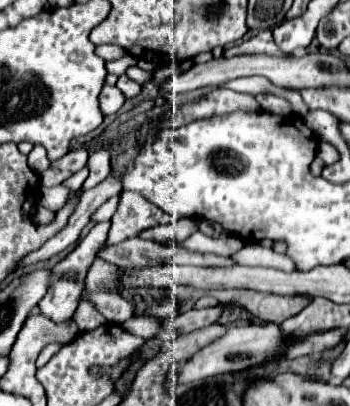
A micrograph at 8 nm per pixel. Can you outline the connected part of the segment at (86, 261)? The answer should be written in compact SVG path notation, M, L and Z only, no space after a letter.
M96 223L92 231L76 245L76 249L56 265L56 273L68 273L68 269L76 269L76 273L84 273L86 277L98 249L106 241L106 235L108 235L108 225Z

